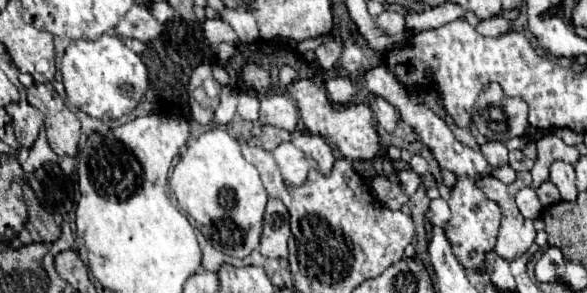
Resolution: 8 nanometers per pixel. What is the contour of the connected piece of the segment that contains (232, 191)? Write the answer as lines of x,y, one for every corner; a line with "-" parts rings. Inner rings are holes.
236,108
236,114
229,123
217,124
213,118
205,128
207,132
187,146
170,176
171,180
168,179
167,186
173,190
170,190
169,200
179,202
179,208
195,220
196,236
199,232
215,250
227,256
245,258
257,250
261,242
267,192
255,164
241,156
237,140
247,140
249,146
263,148
258,140
261,123
259,120
245,120

